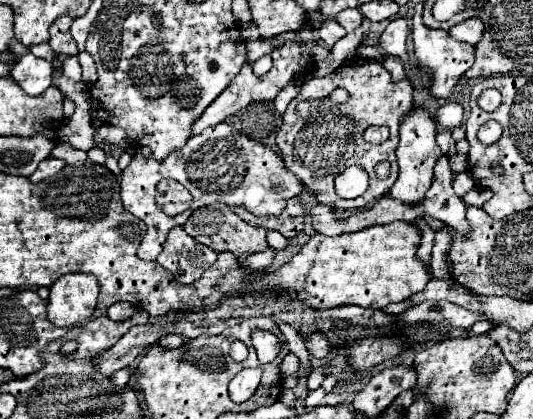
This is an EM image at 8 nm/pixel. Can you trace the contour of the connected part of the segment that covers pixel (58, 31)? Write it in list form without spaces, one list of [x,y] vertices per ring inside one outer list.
[[[61,16],[61,20],[57,20],[57,24],[53,24],[53,28],[51,28],[49,46],[57,54],[75,56],[79,52],[79,48],[77,48],[77,42],[73,40],[73,36],[69,32],[69,26],[71,26],[71,18],[69,16]]]

